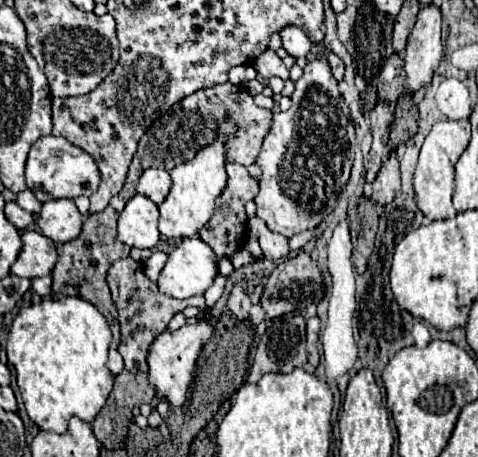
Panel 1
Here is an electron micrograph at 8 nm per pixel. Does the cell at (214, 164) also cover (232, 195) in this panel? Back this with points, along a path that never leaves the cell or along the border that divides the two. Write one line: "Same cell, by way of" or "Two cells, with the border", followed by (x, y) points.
Two cells, with the border (198, 235), (201, 228), (204, 228), (213, 217), (215, 202), (225, 189), (227, 183), (226, 163)

